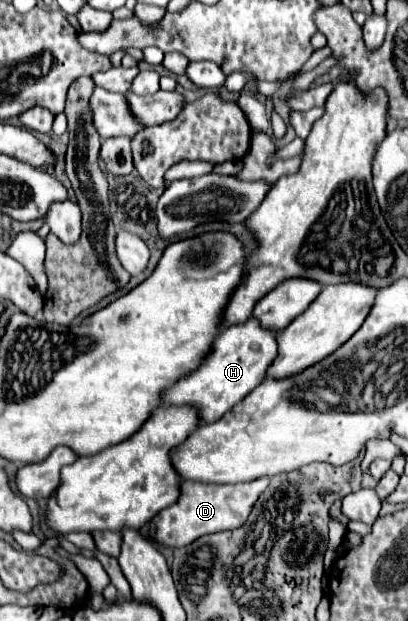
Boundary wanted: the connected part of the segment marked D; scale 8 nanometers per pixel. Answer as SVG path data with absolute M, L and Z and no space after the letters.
M260 477L248 483L236 483L236 485L216 485L216 483L200 483L200 481L184 481L182 483L182 495L180 499L162 509L156 519L152 519L152 533L154 539L162 545L188 545L196 541L202 535L218 533L218 531L228 531L242 527L258 501L260 493L268 487L270 479Z

